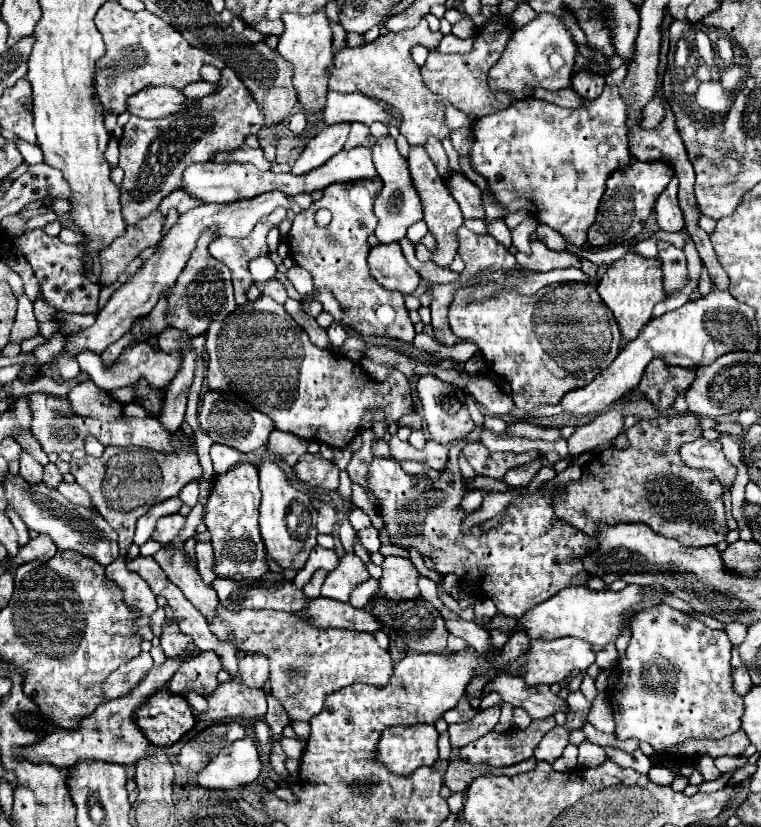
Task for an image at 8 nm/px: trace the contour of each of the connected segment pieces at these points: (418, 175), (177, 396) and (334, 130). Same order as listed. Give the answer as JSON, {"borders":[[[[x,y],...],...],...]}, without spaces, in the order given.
{"borders":[[[[414,146],[410,148],[410,158],[408,158],[408,164],[410,164],[410,174],[412,174],[412,182],[422,198],[422,204],[424,204],[424,222],[428,224],[428,232],[434,236],[436,240],[436,248],[432,250],[432,262],[438,264],[438,266],[444,266],[448,268],[450,262],[454,260],[456,256],[456,250],[458,250],[458,236],[456,236],[456,230],[462,226],[464,218],[462,218],[462,212],[456,204],[456,200],[452,198],[452,194],[448,192],[448,186],[444,184],[444,180],[438,176],[430,156],[426,154],[424,146]]],[[[186,350],[180,372],[166,386],[166,400],[164,400],[164,408],[158,416],[158,420],[164,424],[164,428],[168,432],[176,432],[182,426],[182,420],[186,414],[186,396],[188,396],[188,388],[192,384],[196,358],[198,358],[198,354],[194,350]]],[[[350,124],[326,126],[318,136],[314,136],[308,142],[304,152],[292,166],[292,174],[308,174],[310,170],[328,162],[334,154],[338,154],[344,148],[348,132],[350,132]]]]}

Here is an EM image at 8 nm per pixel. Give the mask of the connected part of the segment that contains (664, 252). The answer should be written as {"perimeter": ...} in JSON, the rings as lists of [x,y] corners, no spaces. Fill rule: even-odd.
{"perimeter":[[[658,242],[658,258],[662,260],[666,294],[672,294],[674,290],[684,288],[684,284],[688,284],[684,252],[680,248],[672,246],[670,242]]]}

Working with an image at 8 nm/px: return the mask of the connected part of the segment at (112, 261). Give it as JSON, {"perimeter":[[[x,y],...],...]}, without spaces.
{"perimeter":[[[154,210],[146,218],[142,218],[136,226],[128,226],[126,234],[120,236],[118,240],[114,240],[114,244],[110,244],[100,254],[102,286],[116,282],[116,278],[124,272],[124,268],[136,258],[136,254],[140,250],[156,246],[162,240],[164,222],[166,222],[166,216],[160,210]]]}

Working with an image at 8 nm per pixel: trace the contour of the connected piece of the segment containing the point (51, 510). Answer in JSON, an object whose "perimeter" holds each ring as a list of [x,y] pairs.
{"perimeter":[[[8,474],[8,480],[4,480],[4,492],[6,500],[18,510],[26,526],[40,534],[48,534],[60,550],[74,550],[84,556],[92,556],[102,566],[108,566],[120,556],[118,536],[110,528],[110,524],[104,524],[102,516],[98,516],[96,512],[72,504],[58,490],[50,490],[46,484],[36,484],[36,488],[32,488],[24,480],[20,480],[20,476]]]}

